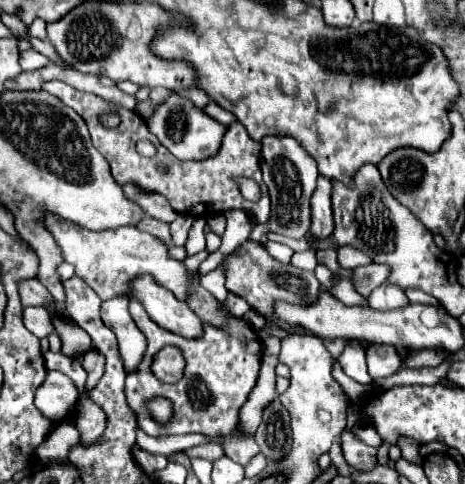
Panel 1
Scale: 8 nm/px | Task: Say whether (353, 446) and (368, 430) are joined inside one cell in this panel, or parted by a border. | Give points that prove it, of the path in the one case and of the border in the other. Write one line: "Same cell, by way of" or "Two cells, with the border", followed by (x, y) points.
Two cells, with the border (352, 430), (353, 433), (355, 433), (355, 435), (357, 435), (366, 445), (378, 449)

